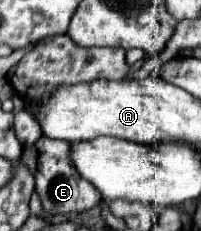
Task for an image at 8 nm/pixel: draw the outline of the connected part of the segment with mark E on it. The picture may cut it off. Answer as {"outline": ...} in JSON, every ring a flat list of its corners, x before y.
{"outline":[[40,137,34,145,24,147,20,155,20,165,26,165,36,179,36,191,42,199,42,209,48,215,66,215,66,213,82,213,100,203,102,195,94,185,88,185,70,159,70,143,54,141,48,137]]}

